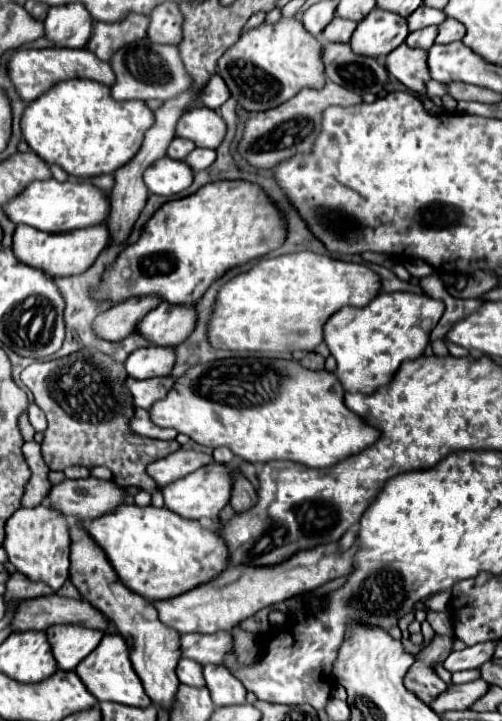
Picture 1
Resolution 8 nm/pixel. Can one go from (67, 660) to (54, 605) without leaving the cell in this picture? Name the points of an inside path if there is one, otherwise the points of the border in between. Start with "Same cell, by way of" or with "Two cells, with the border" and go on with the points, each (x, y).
Two cells, with the border (45, 632), (49, 627), (55, 626), (56, 624), (80, 625), (83, 627), (88, 627), (89, 629), (96, 629), (104, 632)

